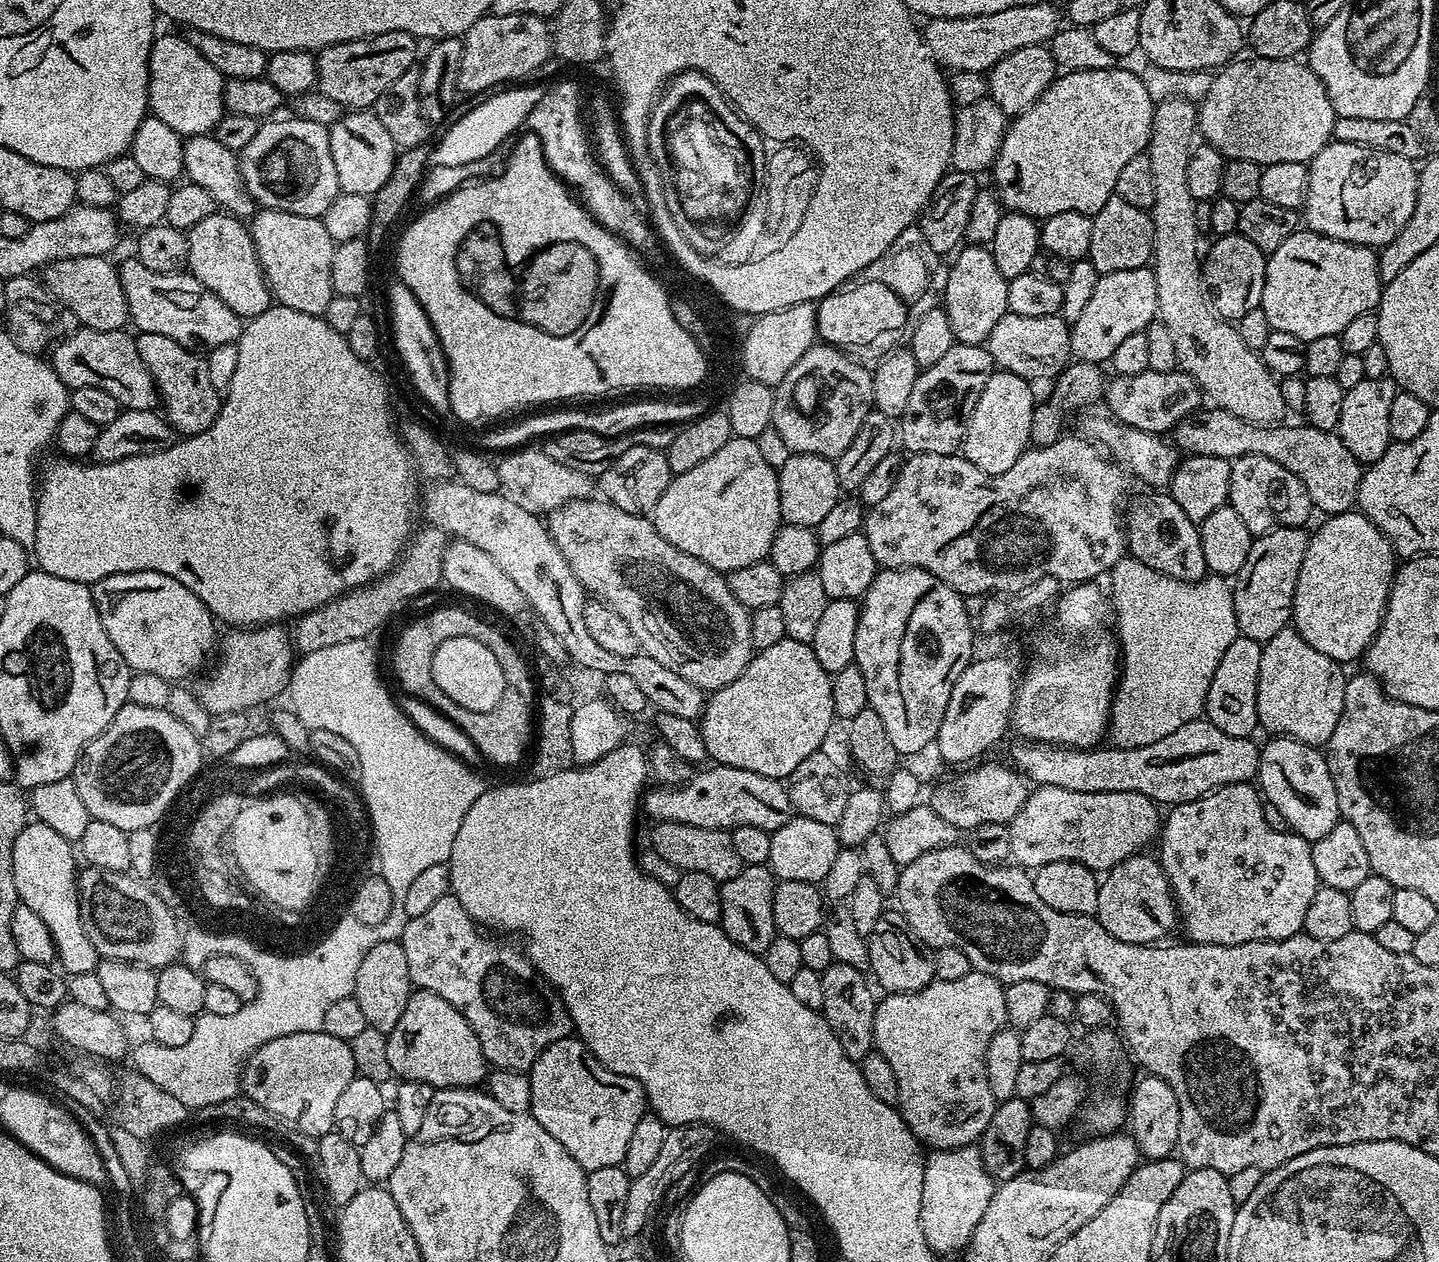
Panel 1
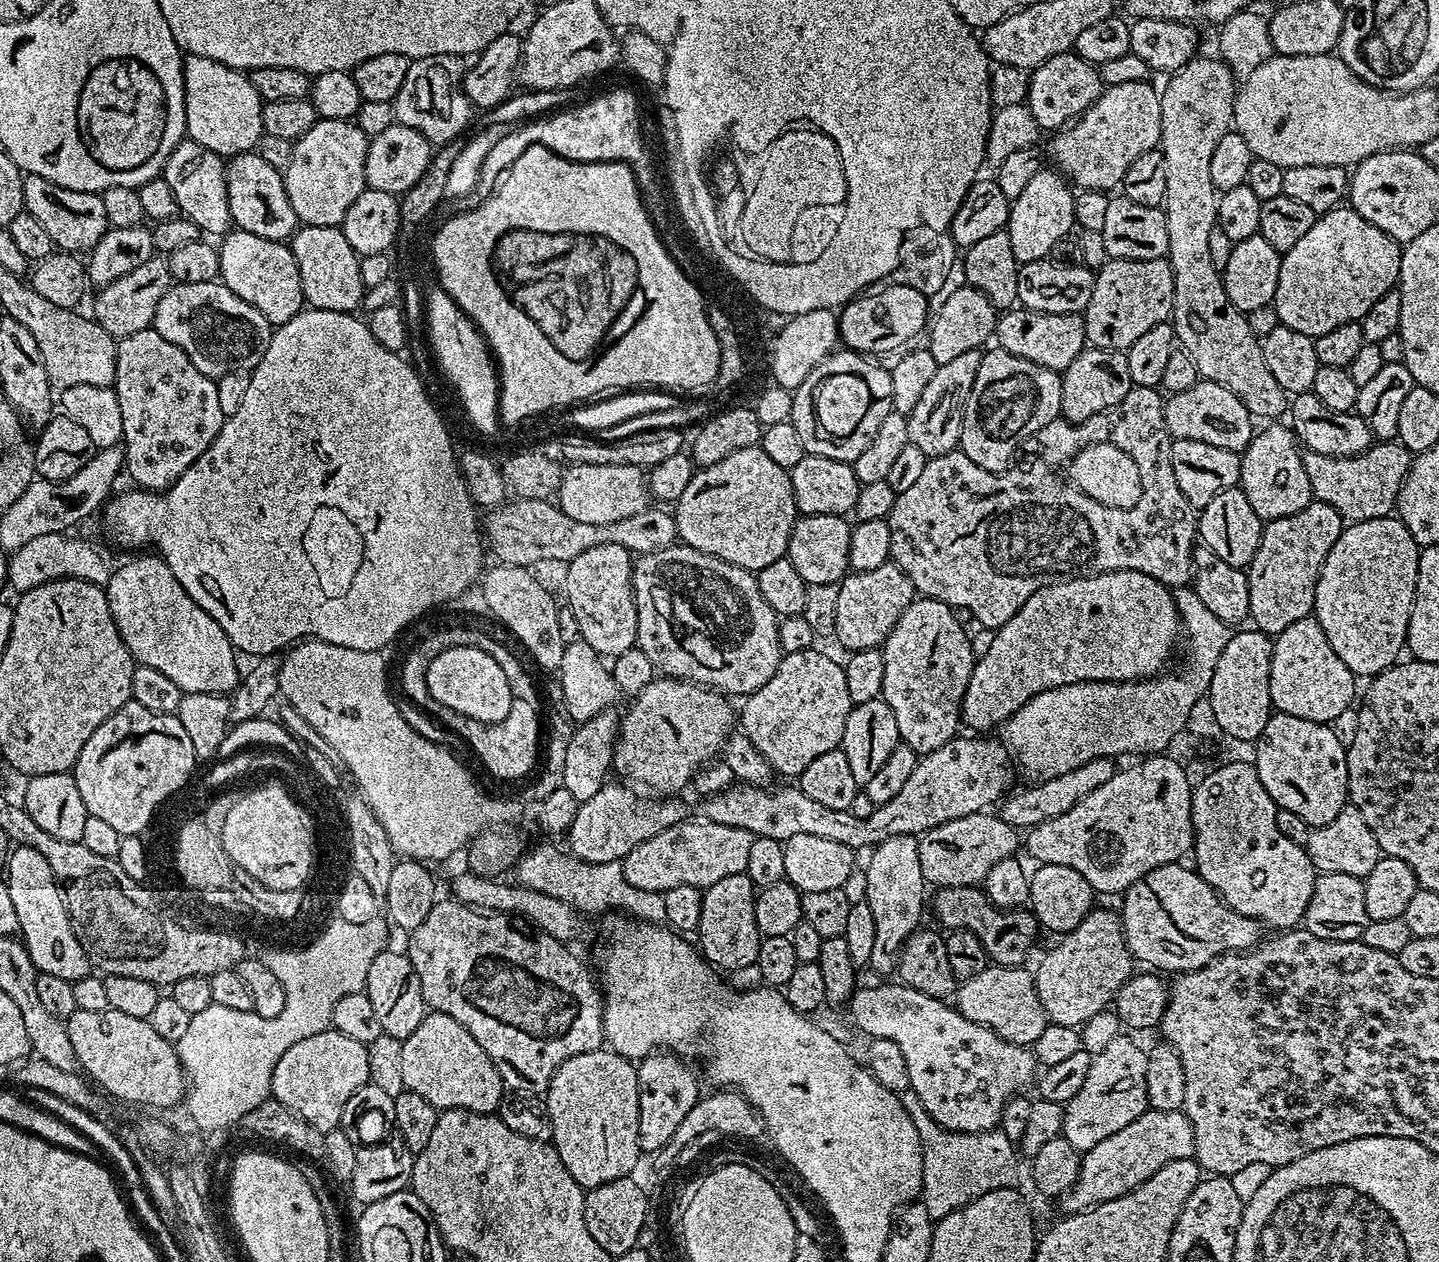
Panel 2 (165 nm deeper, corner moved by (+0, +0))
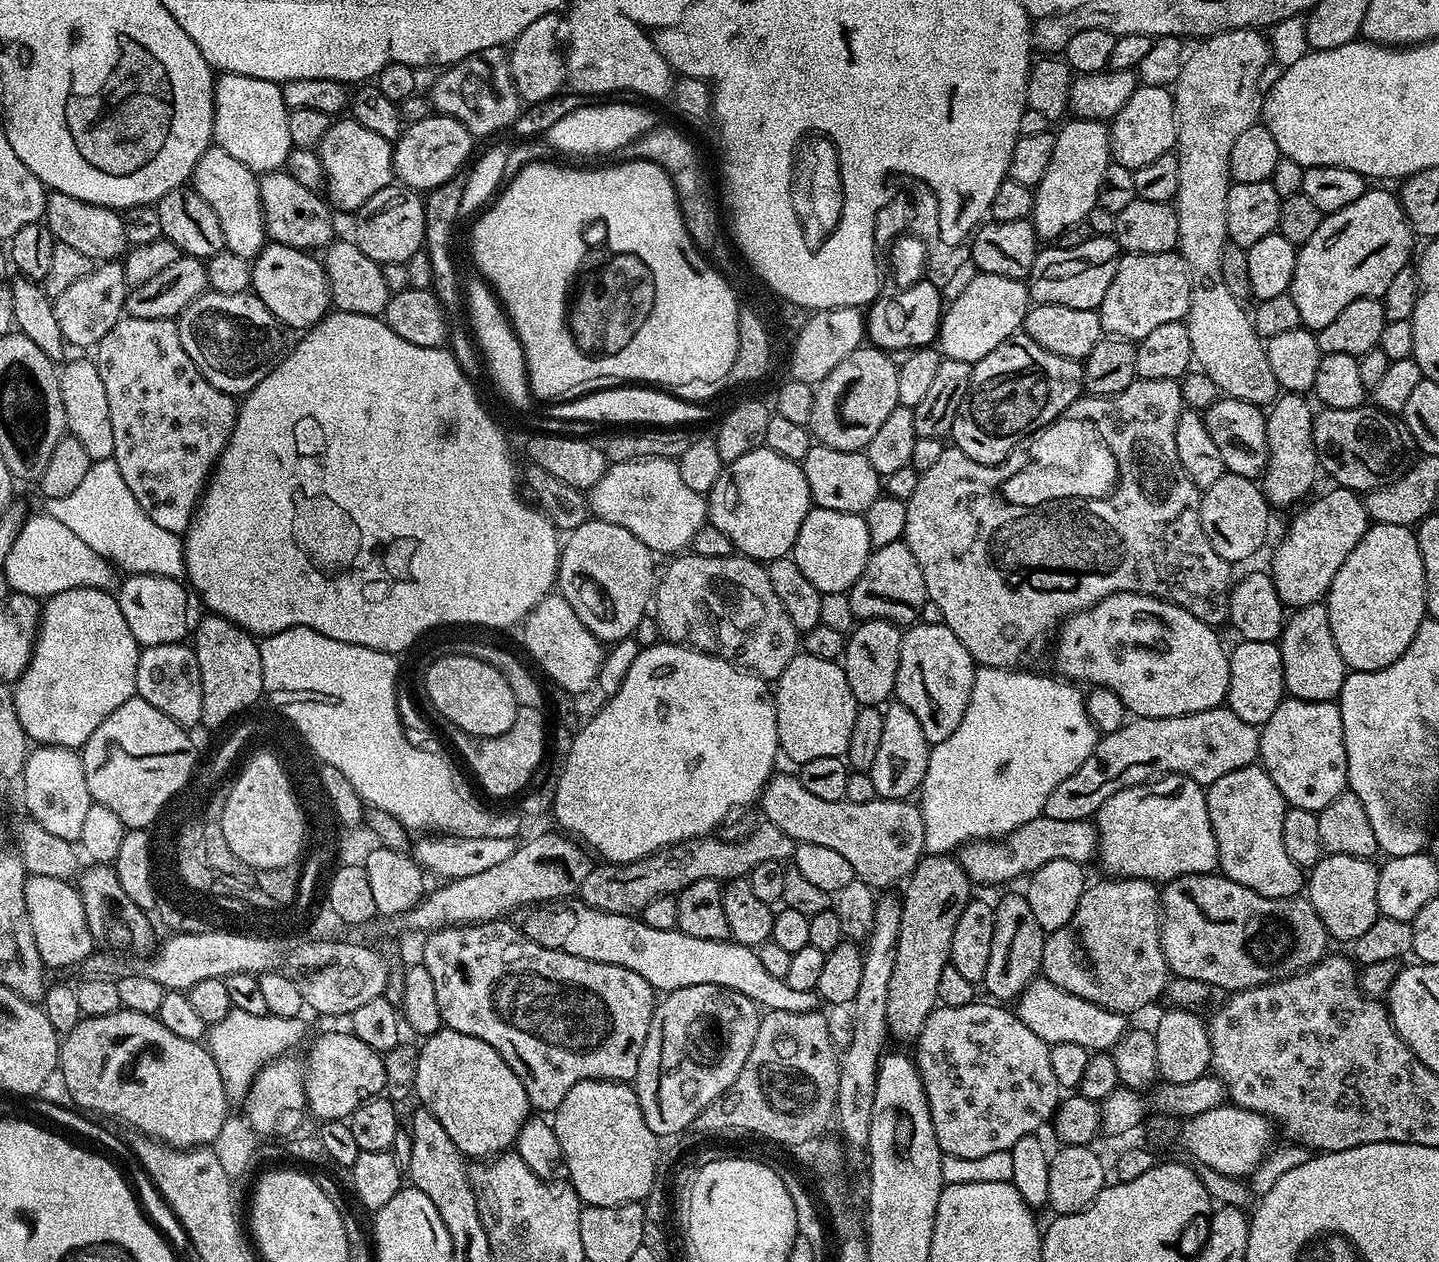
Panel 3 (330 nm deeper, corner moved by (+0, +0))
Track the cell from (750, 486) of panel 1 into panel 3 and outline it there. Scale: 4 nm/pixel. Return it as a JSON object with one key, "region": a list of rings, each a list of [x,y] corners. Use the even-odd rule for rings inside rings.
{"region":[[[766,446],[750,450],[729,463],[726,474],[714,482],[706,499],[711,527],[722,530],[739,555],[757,562],[785,559],[806,514],[814,506],[803,467],[790,458],[782,458],[782,454],[774,454]]]}

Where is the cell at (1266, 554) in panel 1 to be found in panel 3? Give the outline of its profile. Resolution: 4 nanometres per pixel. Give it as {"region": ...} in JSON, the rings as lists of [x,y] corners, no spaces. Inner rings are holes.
{"region":[[[1339,486],[1333,487],[1333,489],[1329,496],[1320,496],[1313,504],[1305,503],[1299,509],[1301,512],[1293,518],[1288,533],[1280,540],[1280,549],[1272,556],[1270,575],[1278,590],[1278,598],[1289,609],[1295,610],[1318,604],[1327,597],[1330,582],[1334,582],[1334,574],[1338,574],[1342,562],[1346,562],[1346,558],[1350,558],[1350,550],[1354,550],[1354,546],[1358,546],[1362,534],[1366,534],[1366,530],[1370,526],[1368,511],[1361,493],[1352,492],[1349,488]]]}

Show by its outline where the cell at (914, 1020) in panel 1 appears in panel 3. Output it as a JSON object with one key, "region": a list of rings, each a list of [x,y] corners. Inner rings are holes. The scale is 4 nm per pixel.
{"region":[[[1043,974],[1026,986],[1019,1000],[1015,1001],[1014,1011],[1048,1045],[1078,1042],[1078,1046],[1087,1048],[1089,1053],[1109,1051],[1124,1037],[1126,1031],[1125,1013],[1111,1012],[1094,1002],[1086,1002],[1086,998],[1078,998],[1062,990],[1062,986],[1054,986],[1054,982],[1050,982]]]}

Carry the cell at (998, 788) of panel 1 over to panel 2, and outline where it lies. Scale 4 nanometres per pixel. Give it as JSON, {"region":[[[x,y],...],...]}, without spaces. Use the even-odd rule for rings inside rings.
{"region":[[[1099,756],[1074,770],[1066,770],[1066,774],[1032,782],[1029,788],[1024,788],[1021,792],[1013,791],[1003,797],[1002,803],[999,805],[1001,808],[998,808],[999,818],[1017,830],[1027,830],[1050,818],[1056,818],[1058,814],[1064,814],[1066,810],[1070,810],[1070,806],[1074,806],[1074,802],[1086,798],[1086,794],[1094,794],[1094,790],[1098,790],[1098,786],[1102,786],[1102,782],[1110,782],[1112,775],[1118,771],[1117,765],[1112,764],[1115,763],[1109,757]]]}

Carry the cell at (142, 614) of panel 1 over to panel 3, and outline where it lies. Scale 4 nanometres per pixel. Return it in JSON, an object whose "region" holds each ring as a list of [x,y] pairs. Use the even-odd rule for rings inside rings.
{"region":[[[152,573],[129,575],[126,580],[125,584],[123,581],[119,585],[118,599],[122,618],[126,618],[126,626],[130,626],[130,634],[134,634],[136,641],[145,648],[181,643],[185,639],[184,635],[190,632],[189,589],[179,579],[155,576]]]}

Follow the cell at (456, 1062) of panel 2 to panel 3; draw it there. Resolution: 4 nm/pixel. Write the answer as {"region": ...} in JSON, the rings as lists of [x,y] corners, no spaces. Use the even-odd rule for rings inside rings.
{"region":[[[441,1027],[440,1031],[419,1045],[414,1096],[424,1103],[421,1104],[423,1111],[442,1122],[442,1130],[450,1134],[450,1142],[454,1142],[454,1146],[465,1158],[495,1158],[509,1151],[515,1145],[518,1130],[530,1115],[526,1090],[522,1082],[518,1082],[518,1074],[506,1066],[502,1054],[498,1054],[494,1046],[486,1046],[482,1038],[458,1034],[458,1030],[453,1028]]]}

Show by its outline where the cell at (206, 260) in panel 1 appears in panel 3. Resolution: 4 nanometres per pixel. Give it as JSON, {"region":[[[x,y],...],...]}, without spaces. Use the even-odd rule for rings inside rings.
{"region":[[[275,242],[265,243],[263,250],[251,261],[251,291],[274,314],[285,329],[313,328],[318,321],[324,319],[330,311],[332,295],[328,289],[328,279],[324,273],[324,265],[316,260],[311,251],[286,246]]]}

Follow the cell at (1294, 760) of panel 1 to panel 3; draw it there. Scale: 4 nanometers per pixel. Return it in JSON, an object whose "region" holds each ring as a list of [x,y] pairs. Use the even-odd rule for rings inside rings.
{"region":[[[1285,698],[1259,734],[1259,763],[1270,774],[1274,786],[1278,786],[1285,805],[1318,814],[1346,791],[1348,771],[1339,703]]]}

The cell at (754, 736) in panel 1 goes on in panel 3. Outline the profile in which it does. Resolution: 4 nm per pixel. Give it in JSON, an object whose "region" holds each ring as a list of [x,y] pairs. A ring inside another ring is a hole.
{"region":[[[797,654],[775,681],[774,695],[780,751],[793,760],[793,765],[810,762],[810,758],[843,757],[847,753],[858,705],[837,661]]]}

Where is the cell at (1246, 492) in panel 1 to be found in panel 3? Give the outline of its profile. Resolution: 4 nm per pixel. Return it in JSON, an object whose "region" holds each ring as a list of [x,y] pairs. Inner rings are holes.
{"region":[[[1280,394],[1266,412],[1266,438],[1268,439],[1268,465],[1262,473],[1262,487],[1269,505],[1284,508],[1287,504],[1299,505],[1312,488],[1318,476],[1312,417],[1314,408],[1300,394]]]}

